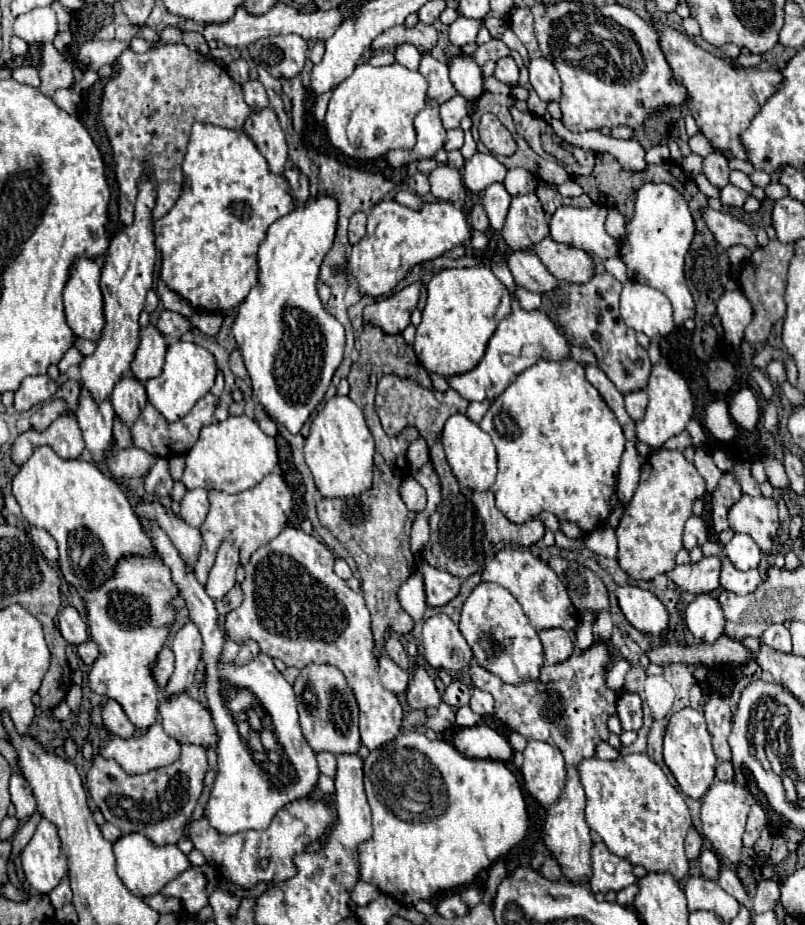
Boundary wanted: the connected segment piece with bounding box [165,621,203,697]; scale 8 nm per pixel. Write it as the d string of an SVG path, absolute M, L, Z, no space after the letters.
M193 621L185 623L177 631L171 649L175 653L175 673L165 687L167 697L175 693L183 693L189 685L193 685L193 675L195 675L197 663L201 659L201 649L203 649L201 633Z

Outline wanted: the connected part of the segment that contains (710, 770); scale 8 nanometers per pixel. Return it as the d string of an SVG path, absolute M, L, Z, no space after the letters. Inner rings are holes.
M685 707L671 715L663 741L663 759L685 795L689 795L691 799L701 799L705 795L705 791L711 787L715 779L717 757L713 753L711 735L707 731L705 717L701 711Z

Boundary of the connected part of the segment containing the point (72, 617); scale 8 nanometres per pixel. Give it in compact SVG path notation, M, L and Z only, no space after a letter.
M65 607L59 613L59 631L65 637L65 641L69 641L71 645L81 645L83 641L89 639L87 635L87 623L83 621L83 617L79 615L79 611L75 607Z

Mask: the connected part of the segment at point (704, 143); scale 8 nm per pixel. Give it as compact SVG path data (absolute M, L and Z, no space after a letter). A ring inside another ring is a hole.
M699 133L689 139L689 147L691 147L693 153L697 153L697 155L701 155L701 157L707 157L707 155L713 151L713 149L711 149L711 143L709 143L703 135L699 135Z

